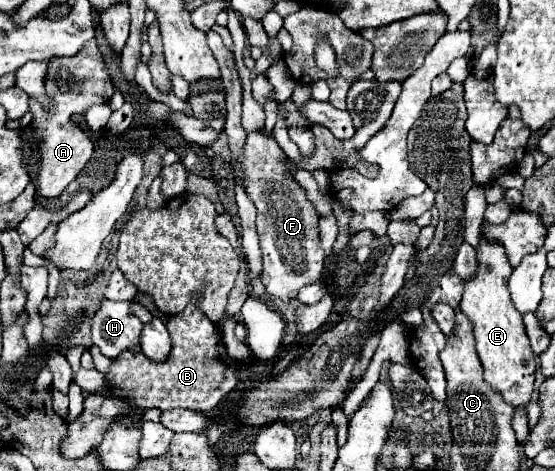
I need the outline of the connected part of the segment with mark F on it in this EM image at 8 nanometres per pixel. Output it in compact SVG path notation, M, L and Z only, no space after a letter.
M250 132L242 164L246 170L244 188L258 210L256 230L260 236L264 264L262 284L268 294L288 302L290 298L296 298L302 286L312 284L322 276L326 256L320 248L318 236L320 216L316 206L308 200L306 190L292 178L292 174L288 174L286 154L274 138L264 136L262 132Z

